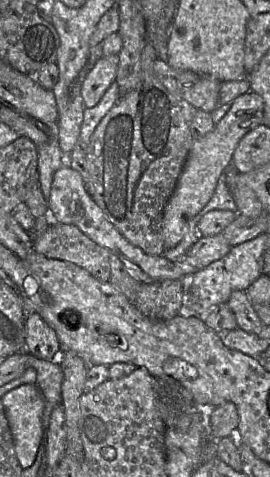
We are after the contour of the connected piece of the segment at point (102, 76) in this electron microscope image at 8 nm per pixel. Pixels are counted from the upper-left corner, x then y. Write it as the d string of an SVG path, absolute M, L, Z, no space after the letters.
M118 54L102 56L87 71L80 86L80 93L86 108L97 105L106 90L115 82L118 63Z

